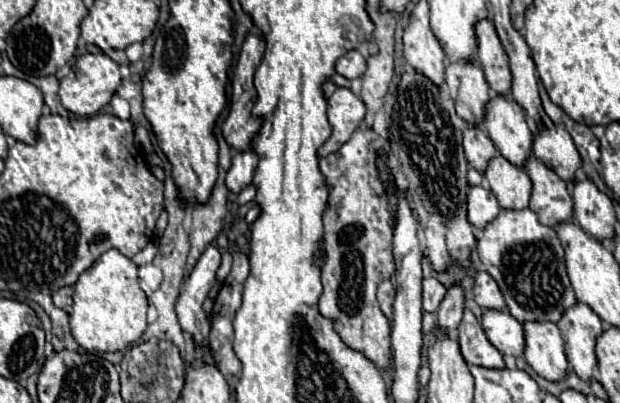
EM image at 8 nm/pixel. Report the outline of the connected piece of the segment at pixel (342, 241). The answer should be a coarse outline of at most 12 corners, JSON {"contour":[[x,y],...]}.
{"contour":[[357,129],[319,161],[321,315],[377,367],[391,331],[375,291],[395,273],[387,139]]}

